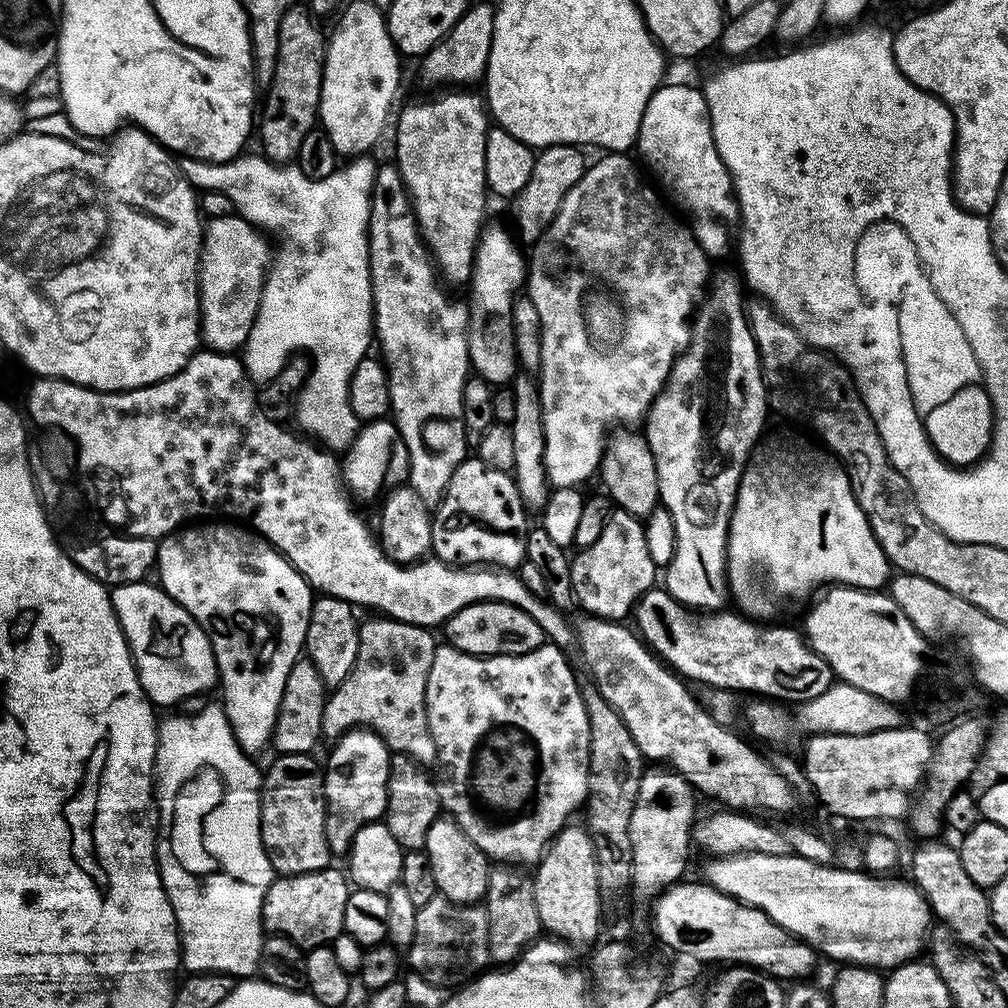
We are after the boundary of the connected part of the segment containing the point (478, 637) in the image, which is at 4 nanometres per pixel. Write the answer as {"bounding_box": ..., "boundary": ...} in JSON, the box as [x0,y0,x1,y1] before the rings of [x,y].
{"bounding_box":[446,600,546,656],"boundary":[[[483,600],[458,610],[446,625],[447,643],[471,656],[521,656],[546,642],[544,631],[522,610],[501,600]]]}

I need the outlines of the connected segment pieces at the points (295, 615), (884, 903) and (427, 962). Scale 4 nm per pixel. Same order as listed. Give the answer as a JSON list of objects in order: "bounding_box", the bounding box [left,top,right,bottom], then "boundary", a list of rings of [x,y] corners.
[{"bounding_box":[156,522,314,754],"boundary":[[[196,522],[191,526],[181,527],[170,536],[165,536],[159,541],[156,550],[156,568],[160,572],[159,587],[164,589],[164,593],[174,602],[178,602],[200,623],[200,629],[208,635],[208,641],[212,647],[212,653],[216,659],[216,671],[218,673],[218,688],[224,691],[222,707],[224,713],[228,715],[228,721],[232,727],[234,738],[243,752],[257,754],[272,742],[272,731],[278,718],[278,706],[282,702],[282,690],[286,690],[286,674],[290,674],[290,666],[294,666],[297,660],[301,659],[304,652],[304,639],[306,638],[306,626],[308,625],[308,615],[312,612],[312,602],[314,599],[314,589],[305,580],[302,573],[280,554],[280,551],[273,548],[263,536],[241,526],[236,522]]]},{"bounding_box":[707,852,934,970],"boundary":[[[734,852],[730,856],[716,856],[708,864],[707,883],[713,888],[717,888],[720,892],[725,892],[727,896],[732,896],[736,900],[740,900],[743,904],[749,904],[755,908],[760,908],[770,919],[778,922],[778,926],[782,926],[785,932],[793,934],[798,938],[803,938],[807,943],[815,946],[821,953],[824,952],[828,956],[833,956],[836,960],[844,960],[840,962],[853,962],[863,964],[865,966],[875,966],[880,970],[891,970],[897,964],[905,964],[908,960],[919,957],[921,955],[920,947],[925,947],[926,941],[930,936],[930,925],[934,920],[933,913],[930,911],[929,903],[925,899],[923,892],[917,888],[915,883],[904,880],[888,880],[892,878],[881,878],[876,874],[869,874],[867,871],[851,872],[848,868],[836,868],[837,866],[829,866],[826,864],[818,864],[815,860],[807,860],[802,856],[795,854],[781,854],[775,856],[769,852]]]},{"bounding_box":[406,894,492,986],"boundary":[[[439,894],[431,896],[416,909],[414,936],[406,948],[406,960],[415,971],[442,985],[456,986],[479,976],[492,960],[486,910],[479,903],[456,904]]]}]

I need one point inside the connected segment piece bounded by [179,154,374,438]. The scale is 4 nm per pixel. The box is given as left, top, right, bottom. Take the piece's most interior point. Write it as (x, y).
(316, 301)

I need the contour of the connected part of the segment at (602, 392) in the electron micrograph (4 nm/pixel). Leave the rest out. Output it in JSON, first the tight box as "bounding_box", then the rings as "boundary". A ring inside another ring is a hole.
{"bounding_box":[526,152,710,489],"boundary":[[[613,152],[601,156],[604,157],[593,168],[591,165],[580,181],[564,196],[559,211],[552,222],[544,228],[535,245],[537,248],[532,256],[532,273],[529,271],[526,276],[526,296],[538,312],[540,330],[543,333],[543,350],[538,364],[544,369],[538,372],[538,383],[540,408],[544,411],[544,470],[553,489],[575,488],[583,485],[583,480],[597,475],[600,461],[604,456],[604,431],[607,430],[608,424],[632,426],[630,424],[635,420],[643,421],[647,417],[653,400],[668,383],[673,364],[687,349],[692,339],[694,313],[705,299],[704,283],[708,280],[710,258],[704,253],[704,247],[696,241],[691,227],[687,223],[684,225],[671,207],[666,209],[666,214],[662,214],[656,208],[656,204],[662,199],[661,193],[644,184],[635,162],[630,158],[631,155]],[[600,198],[604,200],[604,206],[616,204],[616,210],[620,210],[618,204],[622,204],[626,214],[632,212],[632,208],[636,212],[636,206],[642,202],[652,214],[652,228],[648,232],[652,232],[652,236],[656,236],[660,244],[644,250],[644,258],[650,260],[648,268],[652,268],[644,272],[652,272],[652,294],[664,292],[664,298],[648,296],[648,310],[642,316],[636,314],[642,312],[642,308],[634,308],[628,302],[626,292],[622,290],[628,282],[628,276],[624,272],[636,270],[630,264],[632,256],[628,256],[626,260],[618,260],[616,252],[606,252],[602,250],[602,246],[588,248],[584,244],[584,234],[590,230],[586,228],[586,224],[578,226],[576,218],[588,218],[580,214],[584,212],[580,204],[600,206]]]}

